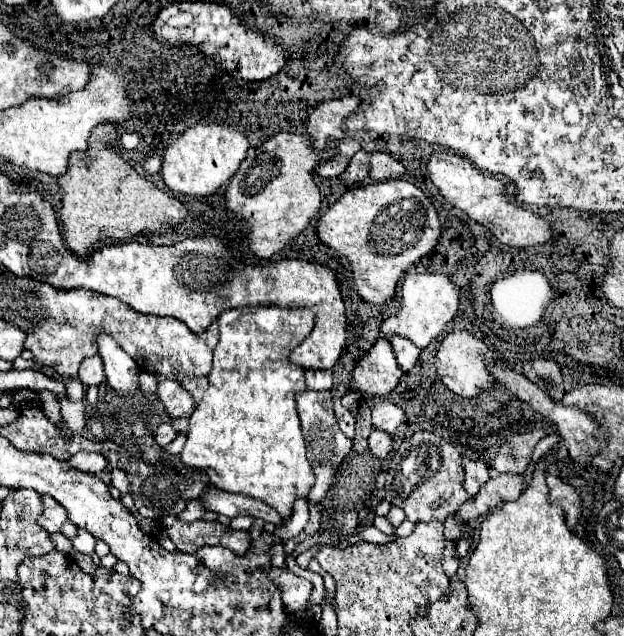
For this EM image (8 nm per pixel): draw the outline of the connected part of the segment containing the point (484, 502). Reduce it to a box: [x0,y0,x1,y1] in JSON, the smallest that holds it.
[455,474,523,524]

